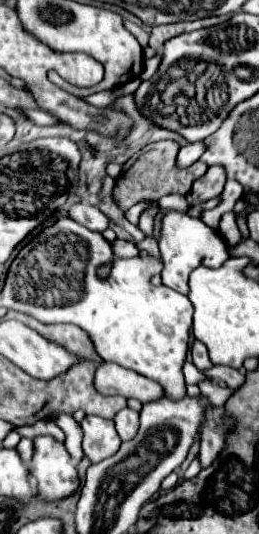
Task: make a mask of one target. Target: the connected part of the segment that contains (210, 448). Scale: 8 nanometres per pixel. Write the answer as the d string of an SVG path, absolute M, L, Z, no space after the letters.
M208 405L208 410L206 410L206 426L202 430L200 456L198 456L202 468L208 468L218 458L218 454L224 448L224 438L220 438L220 434L218 434L217 421L217 413L212 406Z

